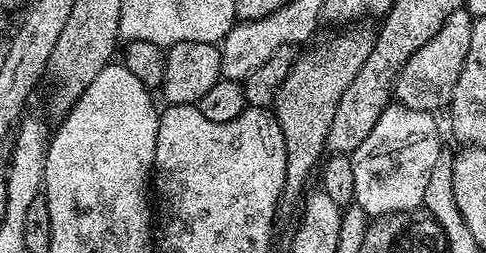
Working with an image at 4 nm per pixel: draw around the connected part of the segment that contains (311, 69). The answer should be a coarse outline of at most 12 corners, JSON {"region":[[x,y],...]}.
{"region":[[374,30],[306,48],[271,106],[287,147],[278,222],[298,212]]}

